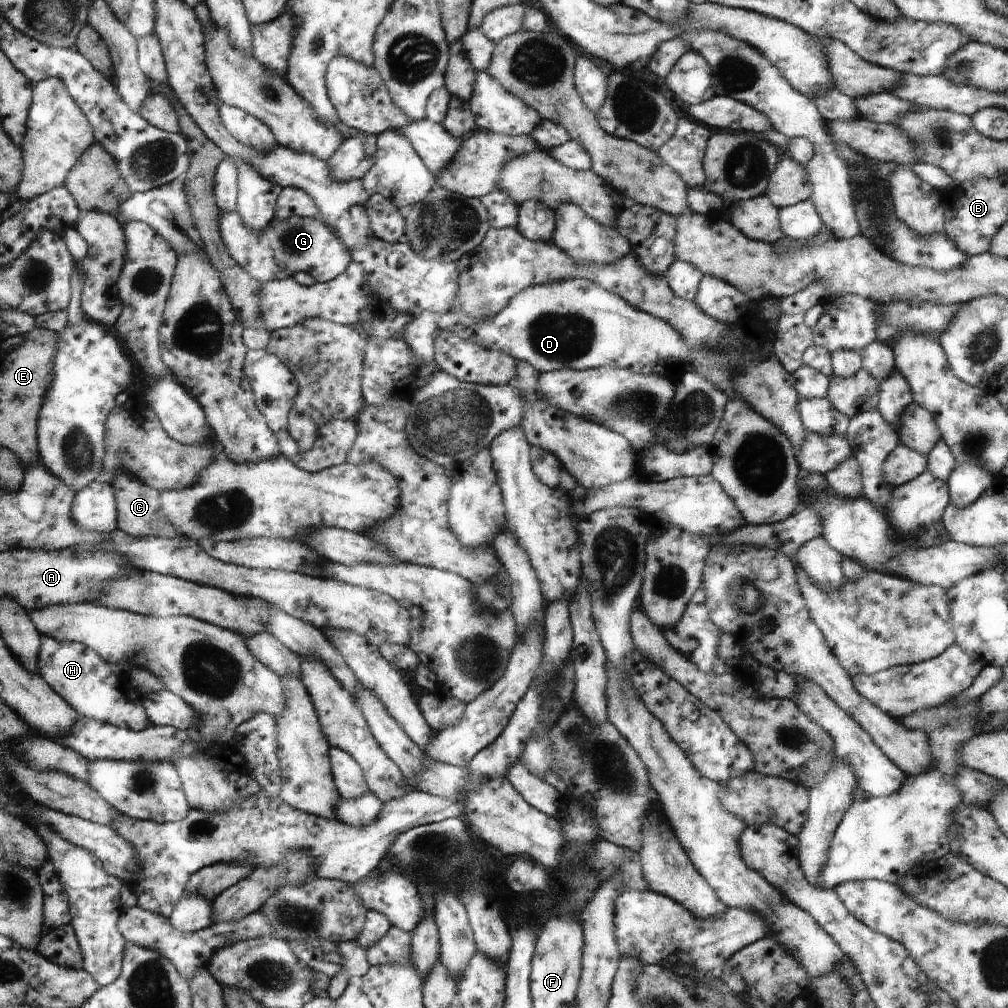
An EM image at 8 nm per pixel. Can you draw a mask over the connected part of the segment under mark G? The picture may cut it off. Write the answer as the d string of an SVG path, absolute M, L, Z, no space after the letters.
M224 211L221 213L219 224L222 226L223 243L226 248L230 246L230 256L238 256L238 264L242 264L246 272L258 276L258 280L264 283L288 279L296 274L296 268L298 273L310 274L316 283L325 283L342 275L346 271L346 266L353 262L351 252L346 250L344 242L327 227L326 223L319 220L292 215L285 219L274 218L264 228L251 229L243 223L242 217L236 211Z

